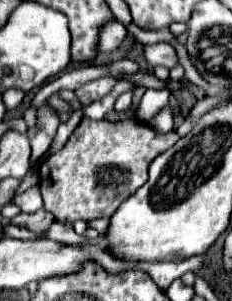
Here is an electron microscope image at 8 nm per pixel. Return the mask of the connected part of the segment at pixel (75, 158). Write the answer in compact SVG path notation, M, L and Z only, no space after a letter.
M83 118L67 144L47 156L39 166L39 188L49 210L57 220L95 220L111 218L115 210L141 188L147 180L149 162L169 150L181 136L171 130L167 134L155 132L149 124L137 120L91 120Z

